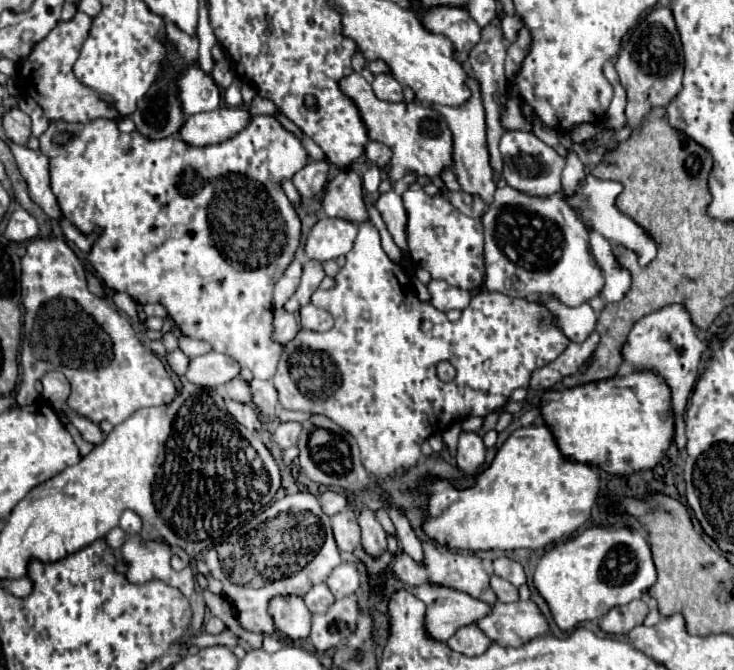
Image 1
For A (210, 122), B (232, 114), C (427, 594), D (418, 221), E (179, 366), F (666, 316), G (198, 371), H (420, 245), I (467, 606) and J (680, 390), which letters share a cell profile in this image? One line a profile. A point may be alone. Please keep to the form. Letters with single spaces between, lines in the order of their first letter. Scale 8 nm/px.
A B
C I
D H
E
F J
G

